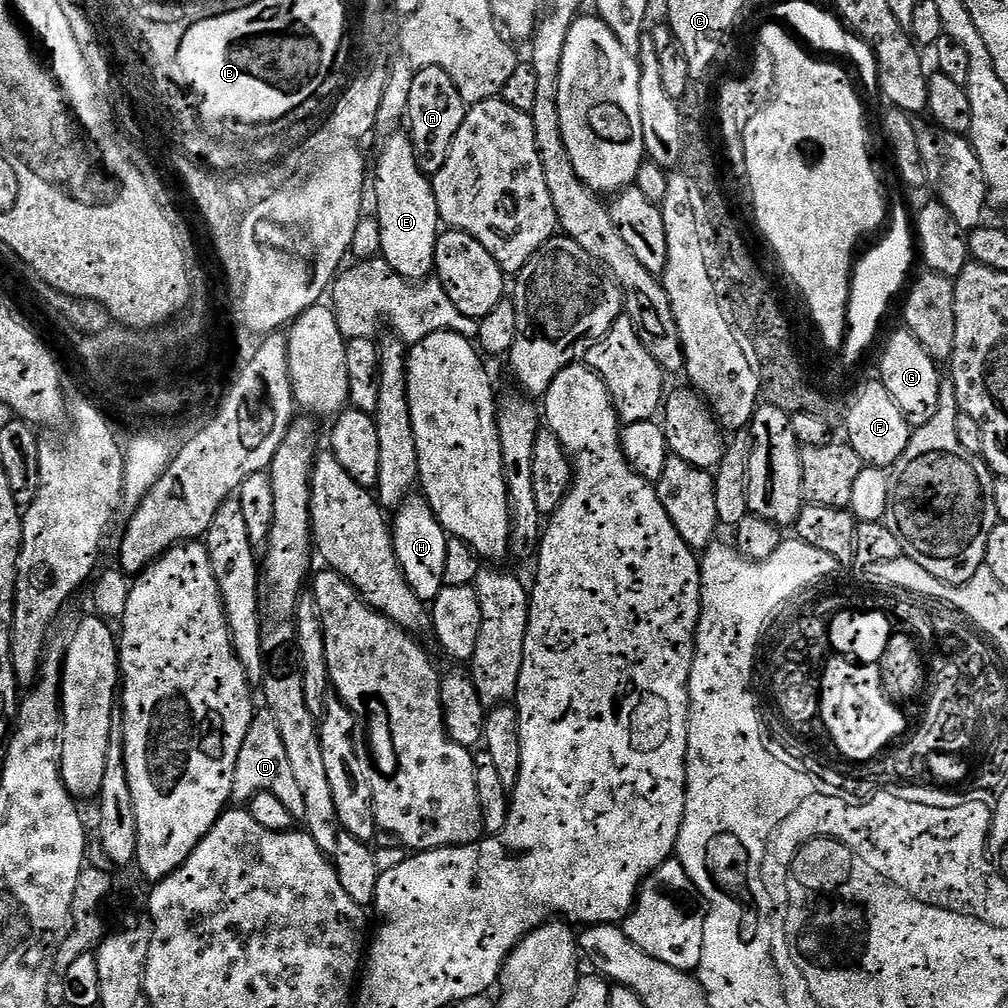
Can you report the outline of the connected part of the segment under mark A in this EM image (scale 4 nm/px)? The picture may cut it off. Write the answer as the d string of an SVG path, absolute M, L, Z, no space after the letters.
M442 66L415 69L414 82L410 85L406 131L412 139L418 166L425 176L434 177L438 170L442 170L442 166L446 166L446 158L450 158L450 146L454 146L454 138L458 130L462 130L462 122L466 122L469 107L462 94L458 94L454 78L450 78Z

